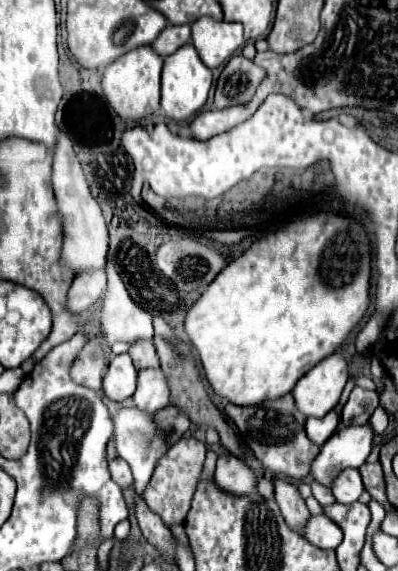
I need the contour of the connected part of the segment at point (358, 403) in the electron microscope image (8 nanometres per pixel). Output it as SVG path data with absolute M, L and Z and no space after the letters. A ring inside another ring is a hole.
M353 388L347 404L341 412L343 426L365 426L373 414L373 410L379 406L379 394L365 390L365 388Z

